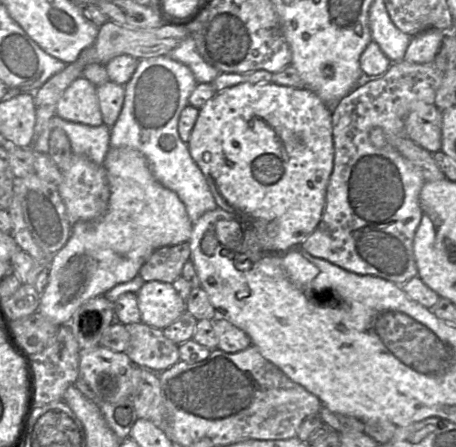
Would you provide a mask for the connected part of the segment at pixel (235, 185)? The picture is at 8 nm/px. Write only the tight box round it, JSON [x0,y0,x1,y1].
[187,83,334,253]

